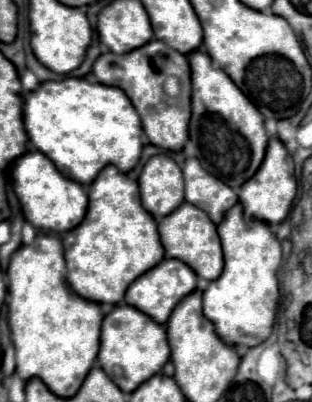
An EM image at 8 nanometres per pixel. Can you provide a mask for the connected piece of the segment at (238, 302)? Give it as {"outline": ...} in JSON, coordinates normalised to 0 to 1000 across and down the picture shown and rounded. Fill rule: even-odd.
{"outline":[[[756,507],[724,527],[718,547],[699,557],[699,582],[718,622],[718,672],[705,692],[679,697],[647,726],[654,786],[686,806],[686,821],[718,856],[808,866],[840,856],[878,816],[897,736],[885,682],[904,647],[904,617],[859,557],[782,542],[776,507]],[[788,836],[821,836],[827,846],[782,846]]]}

